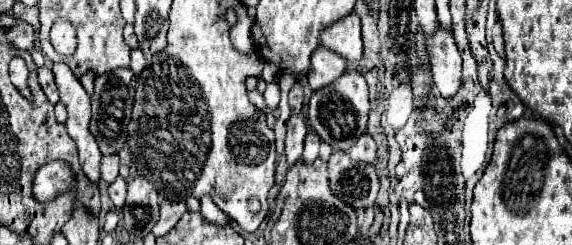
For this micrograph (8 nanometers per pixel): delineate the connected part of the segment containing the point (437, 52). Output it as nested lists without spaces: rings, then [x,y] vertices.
[[[438,23],[434,35],[426,37],[426,51],[434,87],[440,91],[442,97],[454,97],[454,93],[460,89],[462,57],[452,33]]]

